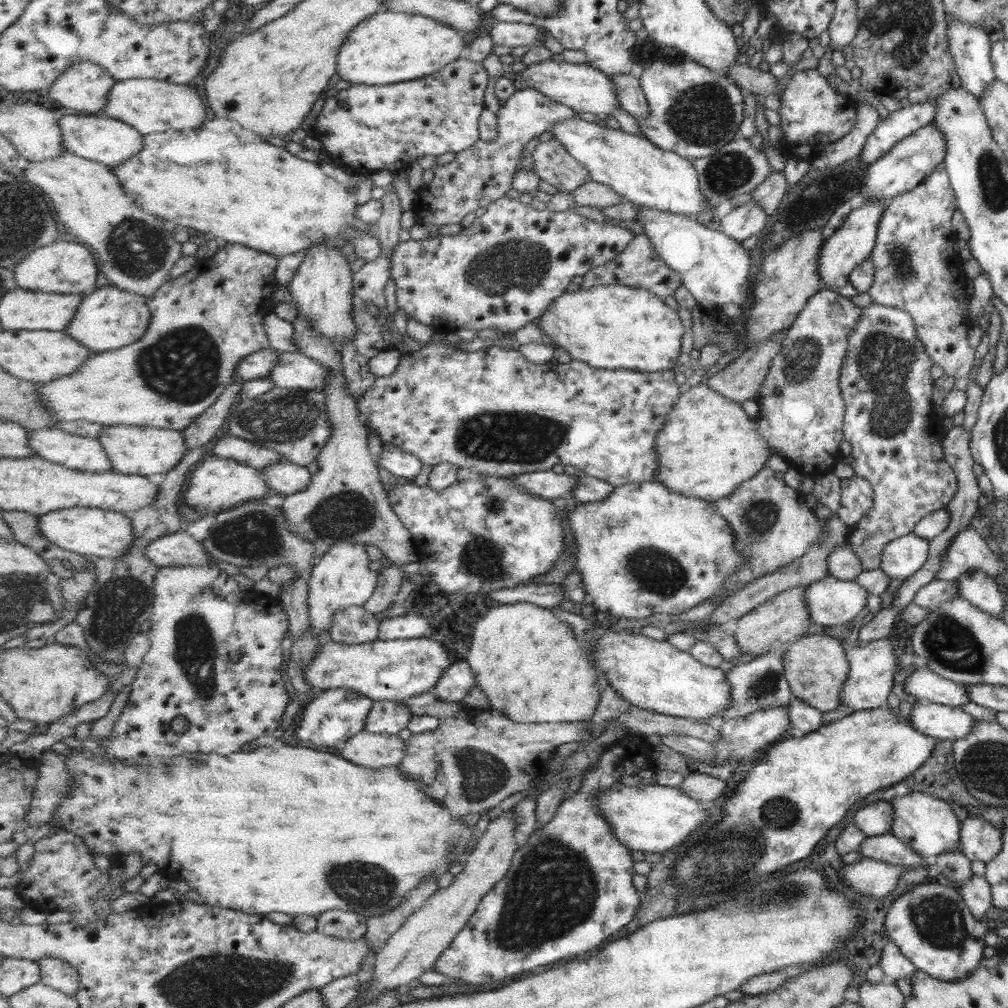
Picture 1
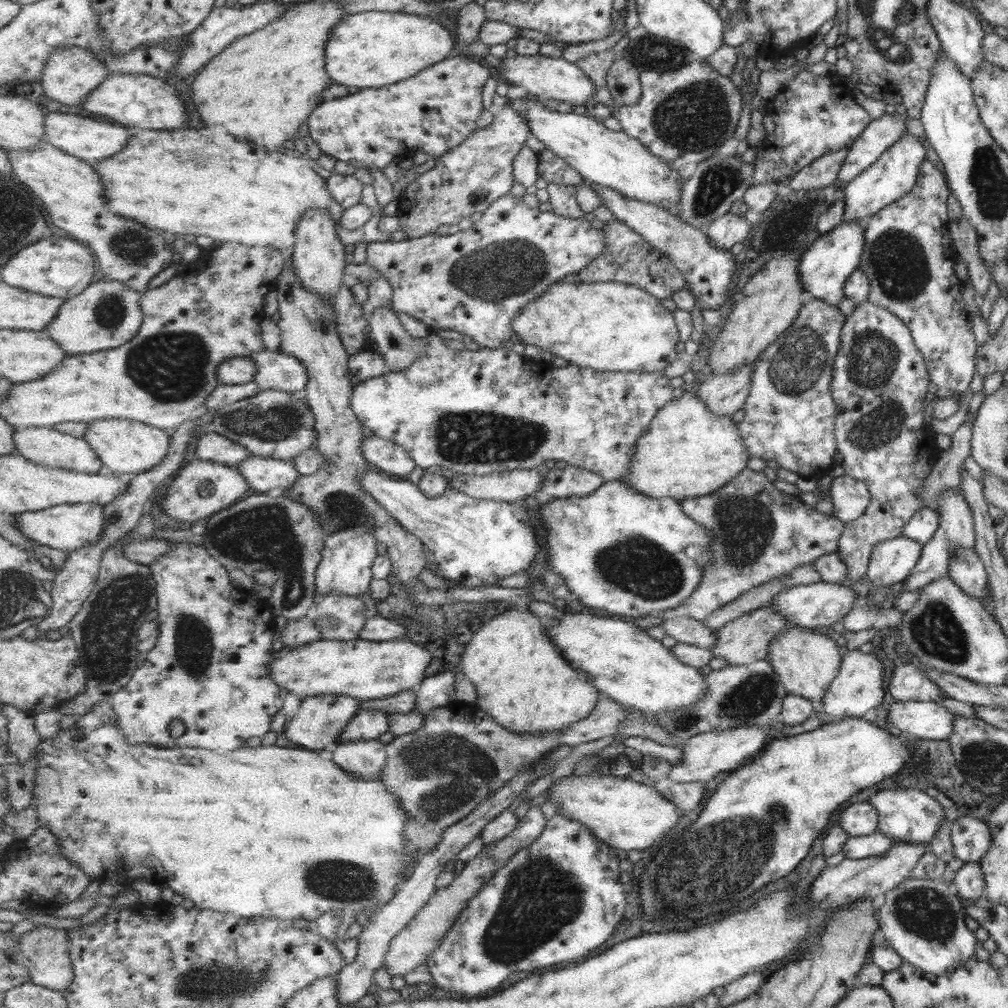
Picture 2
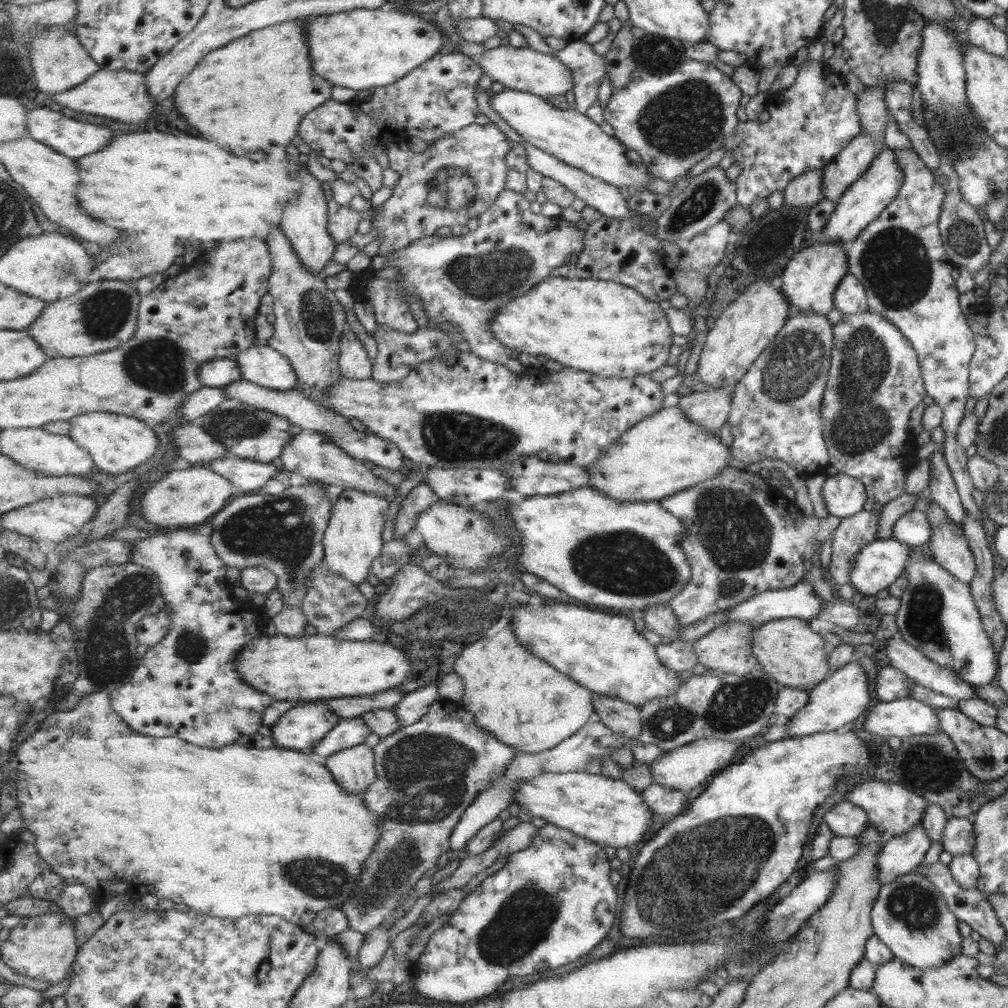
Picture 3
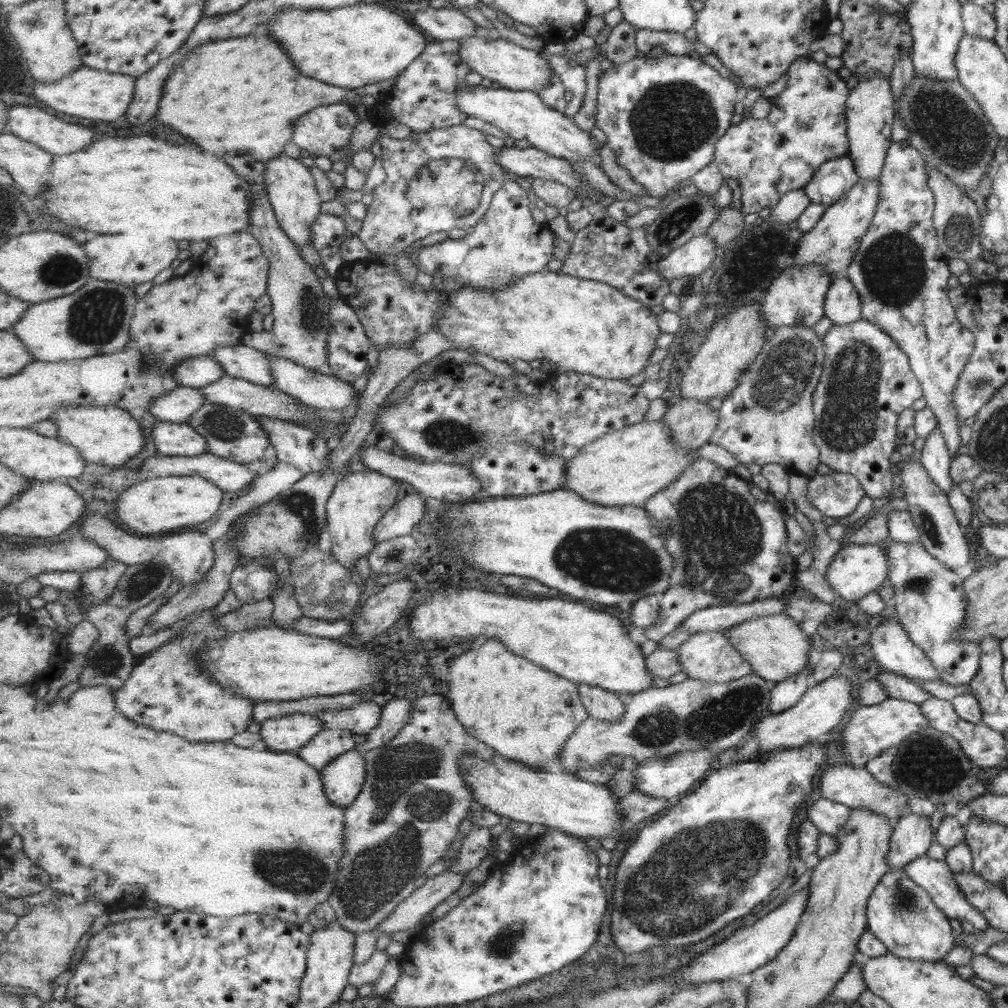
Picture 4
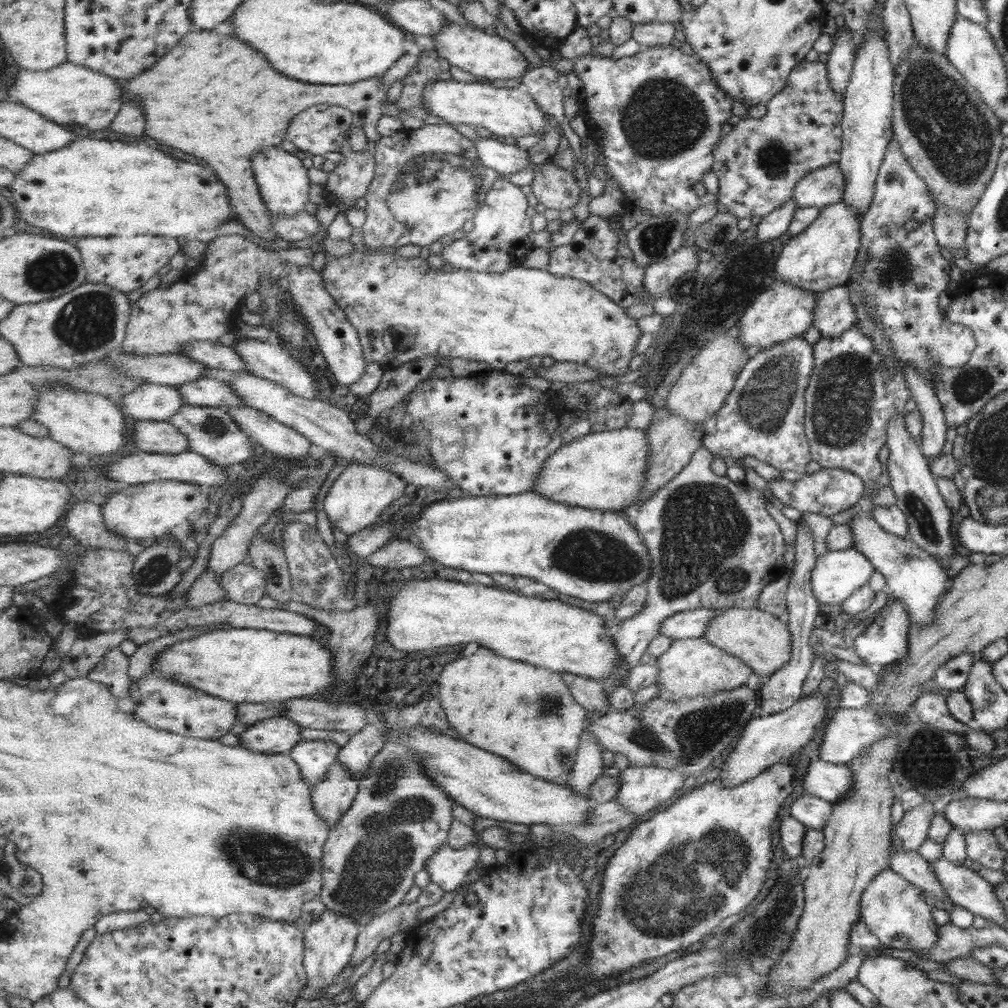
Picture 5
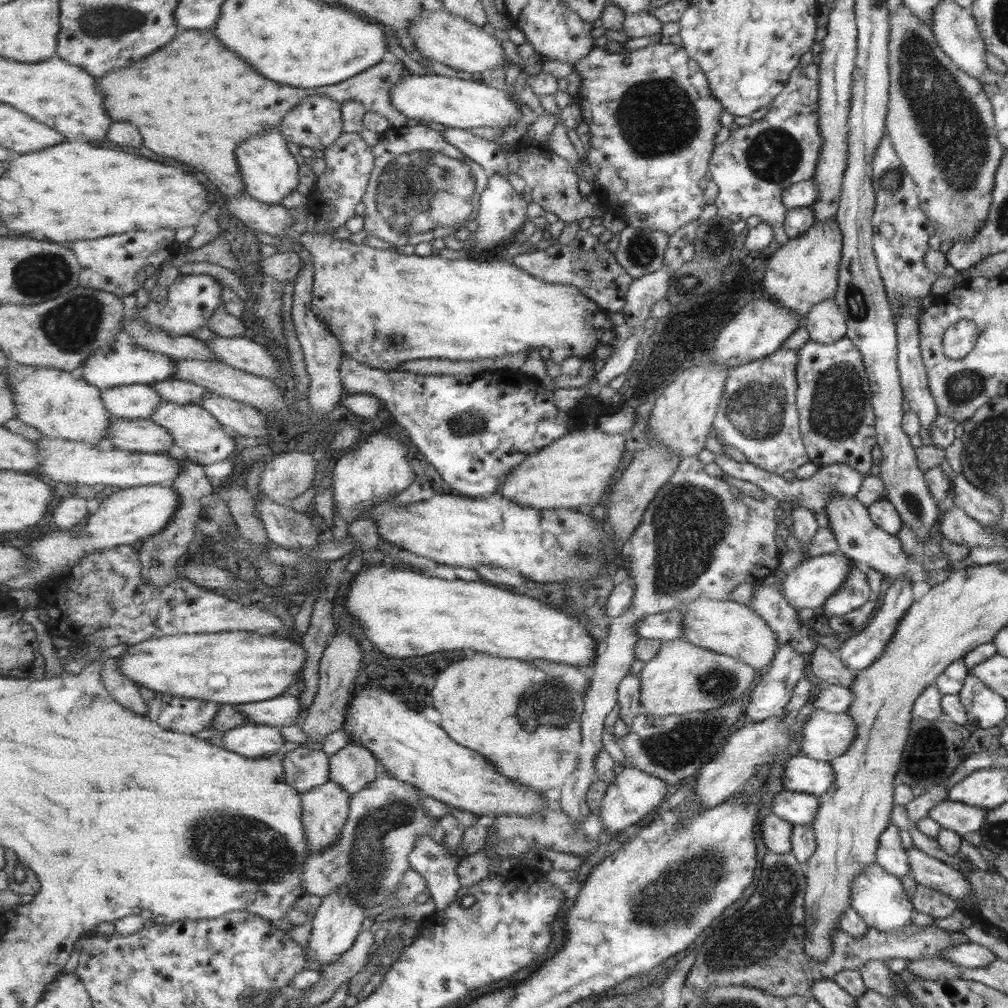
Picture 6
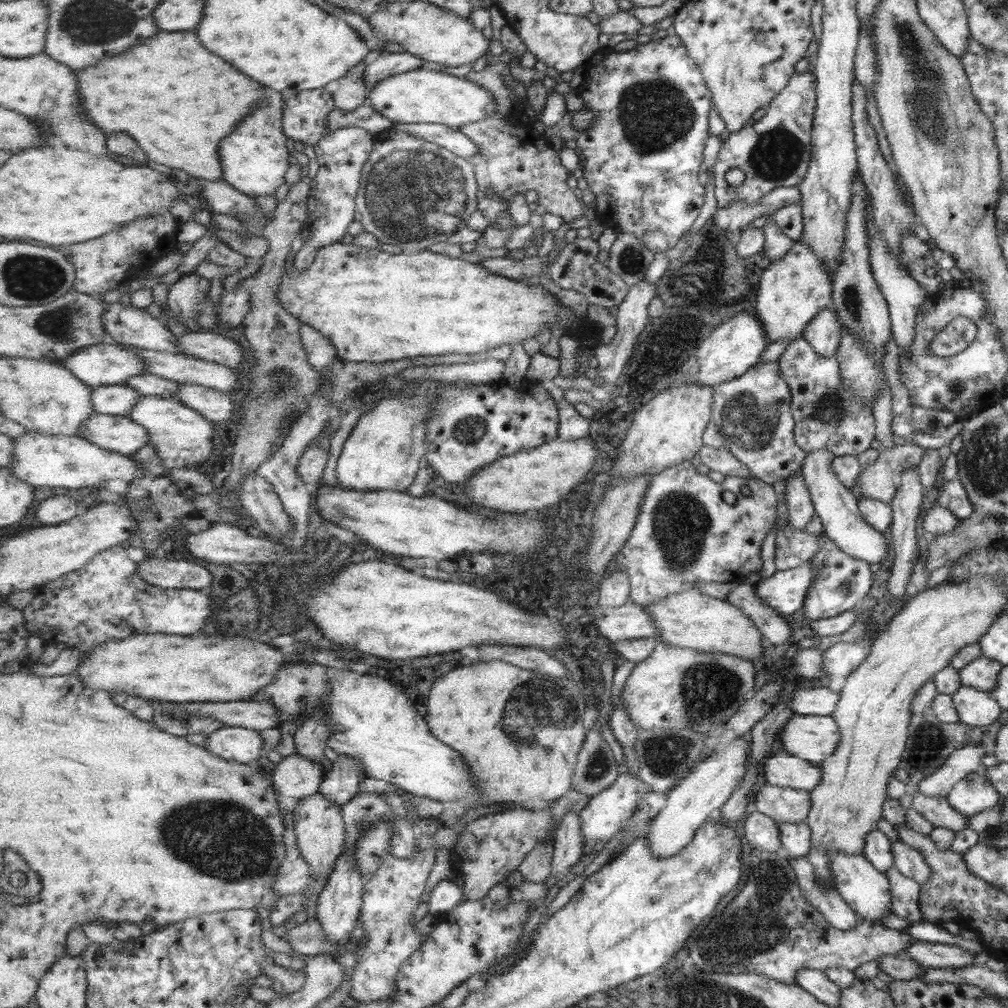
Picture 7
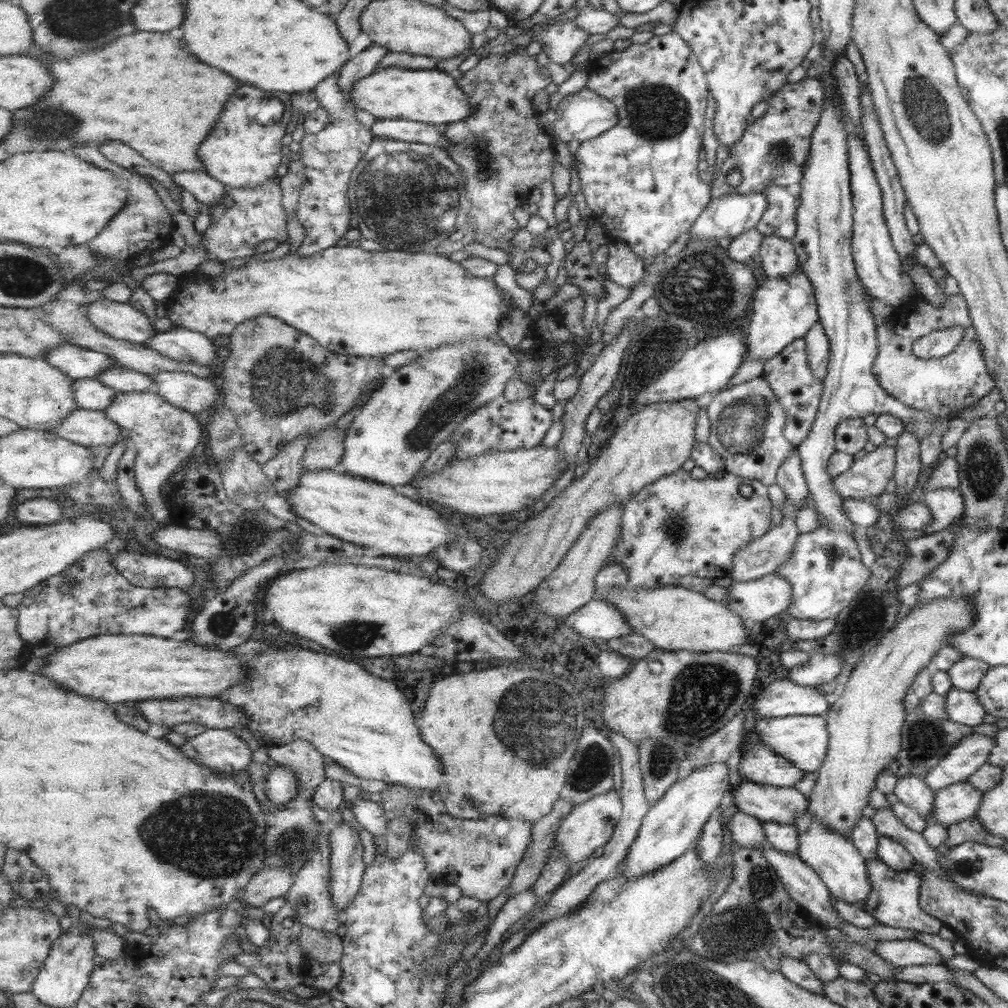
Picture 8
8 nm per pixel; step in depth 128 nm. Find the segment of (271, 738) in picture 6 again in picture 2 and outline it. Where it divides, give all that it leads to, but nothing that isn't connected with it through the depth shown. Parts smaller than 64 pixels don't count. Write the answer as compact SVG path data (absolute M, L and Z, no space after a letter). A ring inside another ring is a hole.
M341 694L309 696L301 700L297 714L284 725L284 735L289 741L301 748L312 751L333 751L344 728L363 709L362 704L363 700Z

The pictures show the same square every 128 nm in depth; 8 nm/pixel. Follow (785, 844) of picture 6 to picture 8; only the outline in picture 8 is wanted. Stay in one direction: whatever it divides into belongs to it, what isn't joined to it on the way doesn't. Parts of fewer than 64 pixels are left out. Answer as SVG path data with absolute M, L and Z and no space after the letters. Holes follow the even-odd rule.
M735 812L724 828L729 831L727 839L735 842L737 847L751 847L759 849L769 846L763 834L762 821L744 812Z

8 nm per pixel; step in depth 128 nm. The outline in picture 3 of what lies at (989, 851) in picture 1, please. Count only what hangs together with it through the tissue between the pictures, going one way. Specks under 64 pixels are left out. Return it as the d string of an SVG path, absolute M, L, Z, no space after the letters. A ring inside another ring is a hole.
M949 817L942 830L942 850L952 855L970 854L975 844L971 820Z

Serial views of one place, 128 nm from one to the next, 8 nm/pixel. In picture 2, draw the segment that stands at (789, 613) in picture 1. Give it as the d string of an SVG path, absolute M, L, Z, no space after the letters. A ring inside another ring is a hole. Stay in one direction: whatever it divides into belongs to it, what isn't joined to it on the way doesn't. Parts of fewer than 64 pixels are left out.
M770 606L757 607L717 629L715 642L709 651L712 658L722 658L727 661L729 666L751 664L755 660L765 659L768 642L772 641L779 632L787 630L789 626L795 625L791 625L787 619L783 619Z

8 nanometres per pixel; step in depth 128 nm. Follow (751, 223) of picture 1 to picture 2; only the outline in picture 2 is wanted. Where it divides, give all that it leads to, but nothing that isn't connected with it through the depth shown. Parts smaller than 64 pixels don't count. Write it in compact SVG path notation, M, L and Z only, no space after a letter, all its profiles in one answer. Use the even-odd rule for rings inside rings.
M728 212L712 220L703 231L707 233L708 239L716 245L716 248L729 249L735 242L744 240L751 228L750 224L744 216Z

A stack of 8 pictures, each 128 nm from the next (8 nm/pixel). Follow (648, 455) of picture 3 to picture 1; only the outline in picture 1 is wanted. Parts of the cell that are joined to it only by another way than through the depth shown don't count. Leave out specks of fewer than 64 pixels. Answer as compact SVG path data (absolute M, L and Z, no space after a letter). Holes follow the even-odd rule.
M699 383L690 386L677 400L675 408L668 414L663 431L657 435L656 447L660 452L660 471L656 474L657 482L667 486L673 492L685 494L687 497L699 497L703 501L715 500L731 495L740 484L747 483L772 452L756 431L756 416L749 417L740 404L727 400L719 392Z

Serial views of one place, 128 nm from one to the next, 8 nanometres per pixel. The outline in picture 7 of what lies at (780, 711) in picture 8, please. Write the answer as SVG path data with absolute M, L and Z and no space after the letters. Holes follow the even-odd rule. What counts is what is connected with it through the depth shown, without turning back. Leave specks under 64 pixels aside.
M800 687L792 690L788 707L795 714L830 716L837 699L838 693L827 687Z

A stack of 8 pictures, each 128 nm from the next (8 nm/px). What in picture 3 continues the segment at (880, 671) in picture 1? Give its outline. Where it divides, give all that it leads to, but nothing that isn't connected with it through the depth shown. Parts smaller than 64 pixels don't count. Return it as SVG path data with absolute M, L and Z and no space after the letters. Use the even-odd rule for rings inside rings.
M856 662L833 669L813 689L809 689L807 702L790 719L787 719L787 736L797 738L815 732L829 732L847 727L869 704L867 677Z

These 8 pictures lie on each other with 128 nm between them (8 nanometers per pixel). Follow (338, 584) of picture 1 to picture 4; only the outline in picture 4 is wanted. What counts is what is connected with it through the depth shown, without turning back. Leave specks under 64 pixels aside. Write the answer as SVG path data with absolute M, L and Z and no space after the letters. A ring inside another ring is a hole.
M373 470L351 473L337 484L327 503L328 530L331 552L347 569L354 567L353 564L361 558L369 558L371 552L377 548L379 543L374 539L376 526L401 499L399 485L393 477Z

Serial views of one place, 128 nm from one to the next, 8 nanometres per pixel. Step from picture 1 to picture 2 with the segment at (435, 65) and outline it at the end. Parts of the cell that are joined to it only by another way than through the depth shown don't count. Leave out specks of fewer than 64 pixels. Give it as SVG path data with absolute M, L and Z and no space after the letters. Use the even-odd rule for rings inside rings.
M371 11L347 16L329 38L329 77L343 86L388 87L447 59L455 48L455 31L447 22L401 12Z

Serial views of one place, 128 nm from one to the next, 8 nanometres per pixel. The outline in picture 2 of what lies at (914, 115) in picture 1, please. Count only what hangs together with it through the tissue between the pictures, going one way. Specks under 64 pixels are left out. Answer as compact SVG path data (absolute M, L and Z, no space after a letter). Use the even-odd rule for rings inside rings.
M884 112L881 116L870 119L861 134L849 146L836 180L848 183L854 176L873 164L879 155L905 133L905 121L896 113L889 115Z

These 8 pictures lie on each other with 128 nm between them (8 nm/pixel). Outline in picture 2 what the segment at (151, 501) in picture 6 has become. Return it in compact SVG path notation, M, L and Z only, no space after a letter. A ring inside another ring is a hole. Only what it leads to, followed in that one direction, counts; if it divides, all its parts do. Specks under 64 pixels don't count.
M201 459L192 460L182 466L165 487L160 500L165 515L189 524L206 521L217 515L217 512L230 508L243 500L243 496L251 490L249 481L245 479L239 468Z

